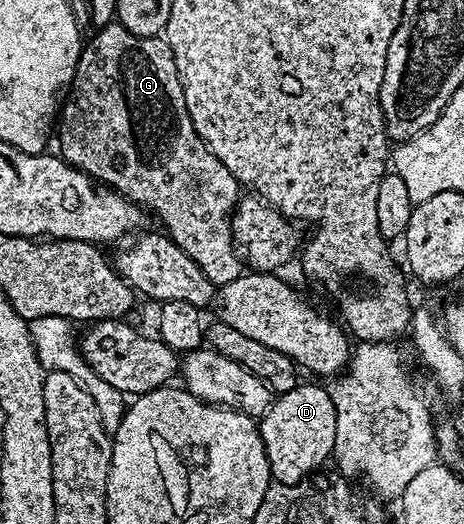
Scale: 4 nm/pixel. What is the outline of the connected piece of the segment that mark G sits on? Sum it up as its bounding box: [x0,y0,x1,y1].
[56,22,244,286]

